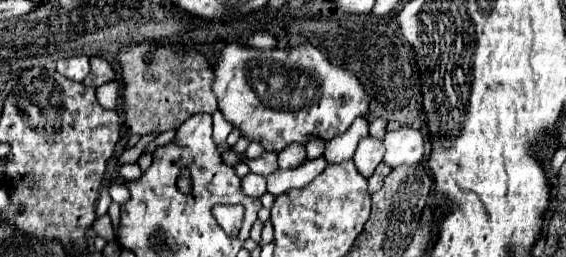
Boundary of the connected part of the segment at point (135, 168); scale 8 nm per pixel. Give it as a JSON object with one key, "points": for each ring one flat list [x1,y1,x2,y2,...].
{"points":[[136,162,134,164,124,164,124,166,120,166,120,176,126,178,126,180,138,180,138,176,142,176,142,170]]}

